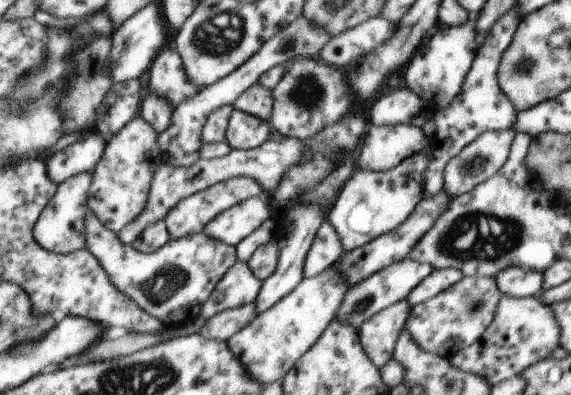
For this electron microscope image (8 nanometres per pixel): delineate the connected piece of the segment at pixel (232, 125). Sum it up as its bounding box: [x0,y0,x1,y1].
[225,109,270,149]

